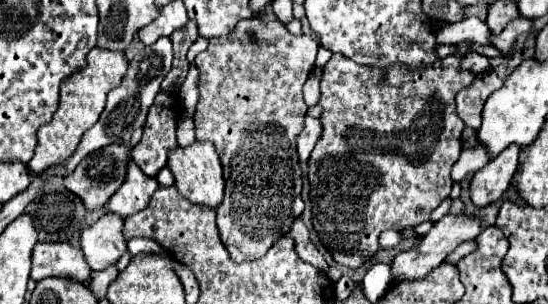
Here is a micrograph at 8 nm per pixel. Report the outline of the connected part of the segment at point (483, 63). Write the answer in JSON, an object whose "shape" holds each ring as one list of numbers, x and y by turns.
{"shape":[[467,54,461,60,461,70,469,70,473,74,483,74,489,70,489,58,485,58,481,54]]}

